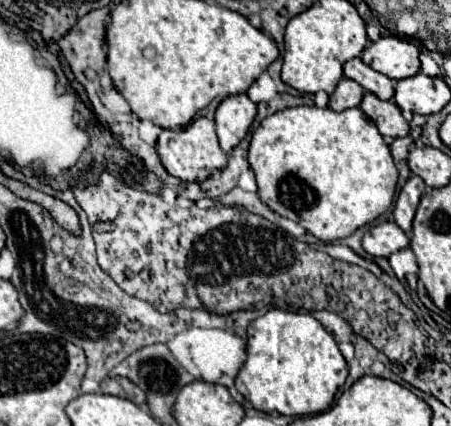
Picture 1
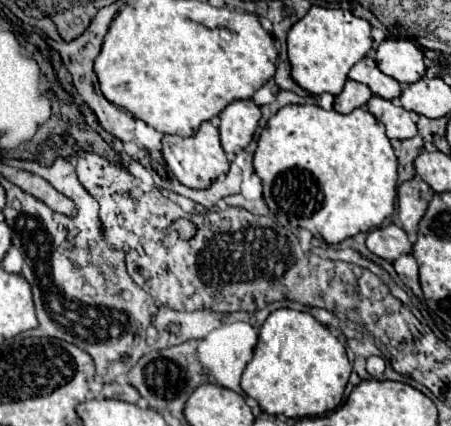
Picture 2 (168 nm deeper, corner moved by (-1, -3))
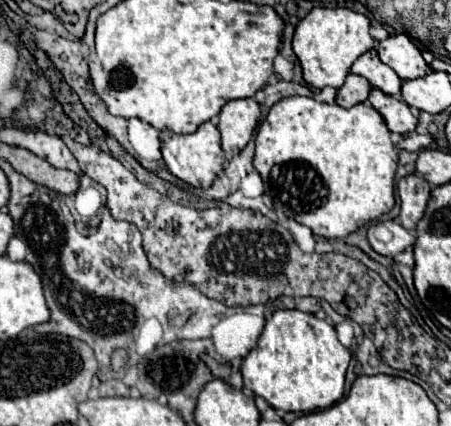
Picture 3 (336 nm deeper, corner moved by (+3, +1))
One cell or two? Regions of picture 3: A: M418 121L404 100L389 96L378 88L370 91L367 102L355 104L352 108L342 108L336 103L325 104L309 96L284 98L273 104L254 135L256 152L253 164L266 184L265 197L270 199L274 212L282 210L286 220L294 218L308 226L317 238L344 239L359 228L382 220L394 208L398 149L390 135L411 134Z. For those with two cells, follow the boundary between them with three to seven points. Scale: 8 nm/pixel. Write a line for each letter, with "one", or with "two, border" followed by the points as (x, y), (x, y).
A: two, border (366, 102), (382, 116), (390, 133)

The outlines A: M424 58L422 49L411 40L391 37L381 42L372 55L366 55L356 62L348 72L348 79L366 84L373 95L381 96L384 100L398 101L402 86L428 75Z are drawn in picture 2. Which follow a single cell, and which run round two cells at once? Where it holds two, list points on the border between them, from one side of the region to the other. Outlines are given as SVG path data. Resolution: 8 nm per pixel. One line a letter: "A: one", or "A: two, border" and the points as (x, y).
A: two, border (372, 55), (377, 67), (382, 72), (390, 75), (401, 86)

